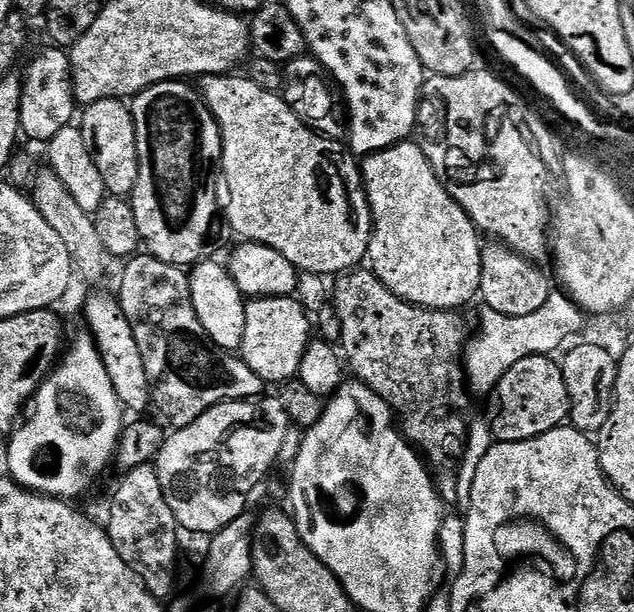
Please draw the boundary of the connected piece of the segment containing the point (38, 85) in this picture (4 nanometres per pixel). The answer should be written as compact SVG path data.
M54 45L48 46L48 51L43 51L27 67L27 75L22 76L23 96L21 97L21 121L19 126L22 134L31 139L36 139L40 145L46 145L51 142L61 129L72 126L74 117L77 115L77 104L73 85L71 84L71 57L66 50L60 49Z

